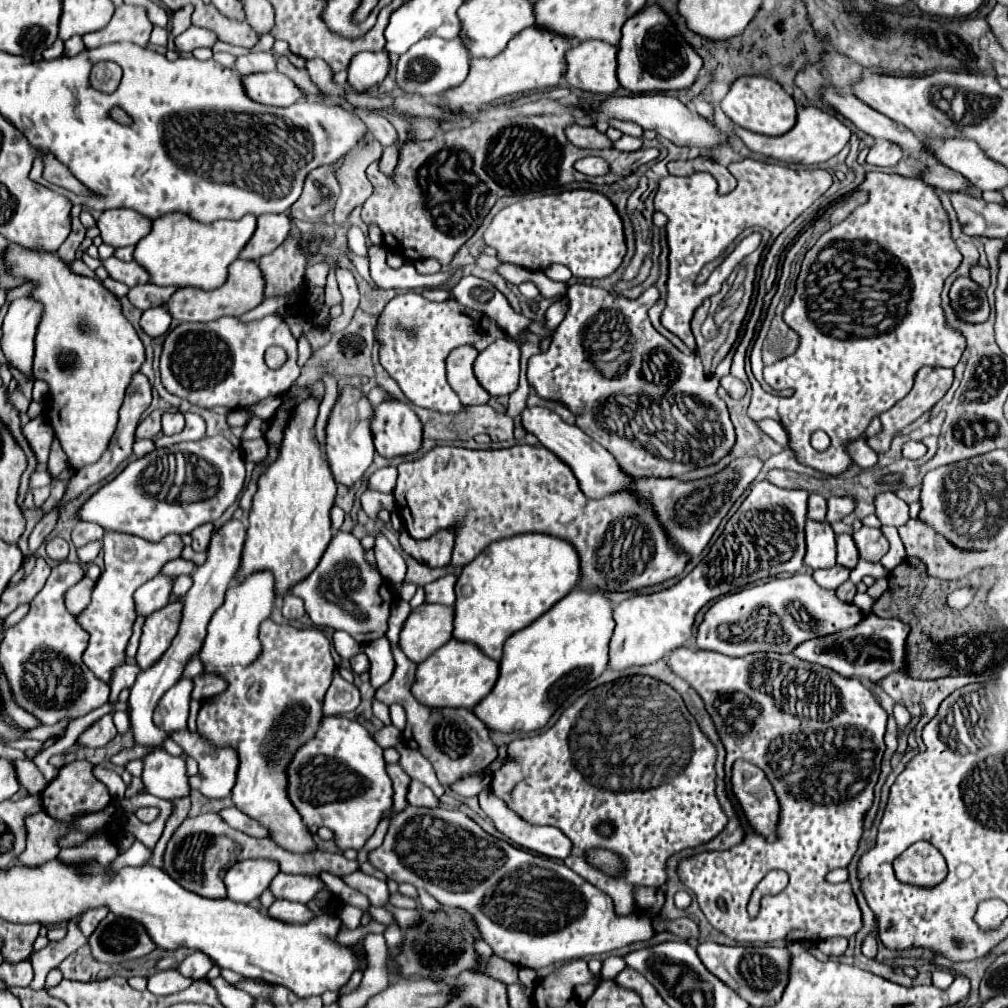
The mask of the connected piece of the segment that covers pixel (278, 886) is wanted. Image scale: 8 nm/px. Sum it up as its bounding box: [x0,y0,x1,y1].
[271,872,325,904]

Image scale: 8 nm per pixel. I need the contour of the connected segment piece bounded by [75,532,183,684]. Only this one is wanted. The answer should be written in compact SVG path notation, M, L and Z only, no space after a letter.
M105 532L103 536L103 552L105 552L105 570L99 576L89 606L75 616L77 624L89 632L89 644L83 652L85 666L105 684L113 678L113 670L121 664L125 664L125 648L131 638L131 628L137 618L135 612L135 590L157 576L161 568L169 562L181 556L183 542L181 536L169 534L163 540L149 544L147 540L141 540L139 536L129 534L117 534L117 532Z

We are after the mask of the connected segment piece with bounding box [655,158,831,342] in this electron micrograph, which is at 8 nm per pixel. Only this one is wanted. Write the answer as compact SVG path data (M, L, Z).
M741 160L741 162L733 162L727 166L727 170L735 176L737 180L737 188L731 194L719 196L715 192L715 180L709 172L693 172L691 176L665 176L659 180L657 186L657 194L655 194L655 208L661 210L667 218L667 242L669 242L669 282L667 282L667 306L663 310L663 326L669 328L669 332L673 332L675 336L681 336L685 342L693 342L691 340L691 328L689 322L693 318L695 308L709 298L711 294L717 294L719 288L722 287L731 272L733 266L718 266L710 275L705 284L697 284L697 276L701 272L701 268L715 260L723 250L729 248L729 244L733 244L733 240L747 228L763 228L771 232L771 240L777 238L807 206L811 206L811 202L815 202L827 188L829 188L829 172L821 170L821 168L785 168L785 166L773 166L773 164L765 164L765 162L757 162L757 160Z

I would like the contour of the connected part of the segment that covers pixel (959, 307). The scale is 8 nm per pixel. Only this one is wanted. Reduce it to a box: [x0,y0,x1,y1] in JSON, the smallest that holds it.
[949,276,989,322]

